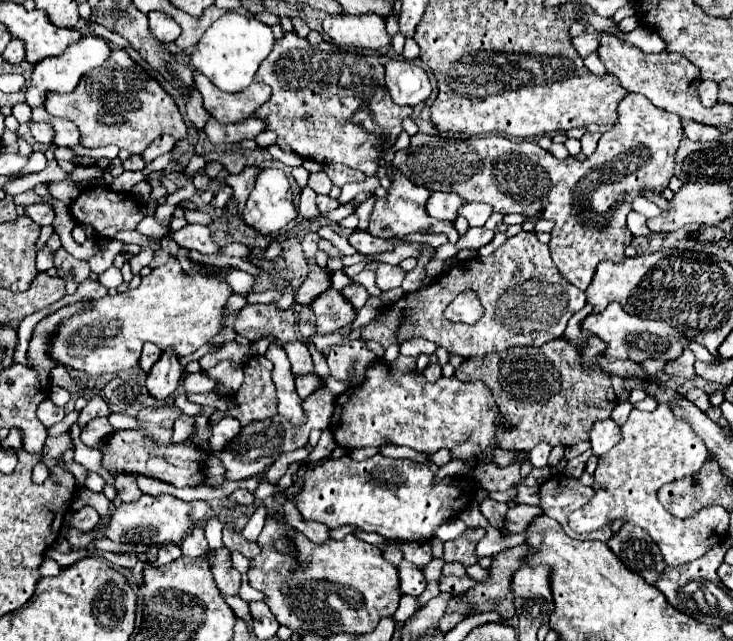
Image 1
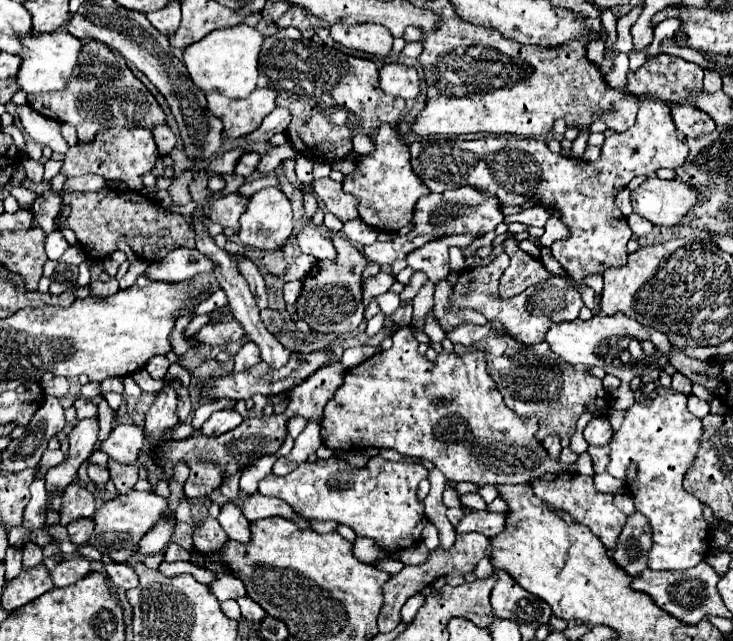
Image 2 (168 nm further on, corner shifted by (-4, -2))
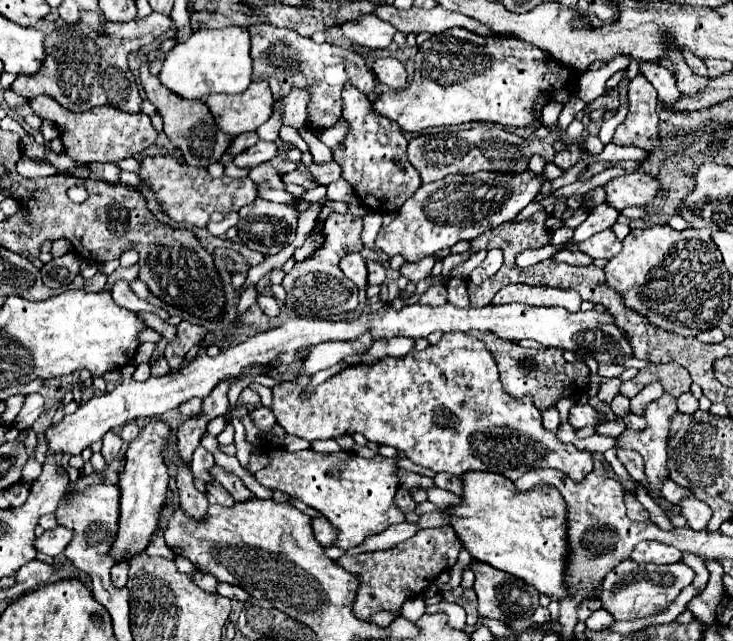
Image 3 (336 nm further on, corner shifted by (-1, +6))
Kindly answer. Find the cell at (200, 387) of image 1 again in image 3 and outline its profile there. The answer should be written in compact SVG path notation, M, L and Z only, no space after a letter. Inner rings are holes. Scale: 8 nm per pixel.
M361 336L355 342L327 342L327 344L319 344L313 346L311 352L305 356L305 366L303 372L307 376L313 376L319 370L331 368L333 364L347 360L347 358L355 358L363 352L367 352L371 348L371 340L369 336Z

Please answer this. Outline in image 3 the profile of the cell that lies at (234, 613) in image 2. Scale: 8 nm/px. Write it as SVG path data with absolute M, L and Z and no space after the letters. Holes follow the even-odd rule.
M201 570L201 572L189 574L189 576L191 576L193 584L197 584L199 588L203 588L203 590L205 590L205 592L209 592L209 594L215 594L215 586L217 586L217 580L215 580L211 574L207 574L205 570Z

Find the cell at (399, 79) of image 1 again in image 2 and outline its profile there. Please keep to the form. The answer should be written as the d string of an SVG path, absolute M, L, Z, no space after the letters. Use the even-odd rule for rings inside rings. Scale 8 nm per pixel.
M386 64L380 70L380 88L390 96L414 100L420 96L420 76L416 68L410 68L406 64Z

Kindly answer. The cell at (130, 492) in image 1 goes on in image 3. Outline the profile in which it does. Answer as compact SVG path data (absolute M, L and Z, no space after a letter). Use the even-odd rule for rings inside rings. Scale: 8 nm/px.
M109 430L103 438L103 448L101 448L101 454L103 454L103 458L105 458L105 462L107 464L111 464L119 454L121 454L121 438L119 438L119 434L115 432L115 430Z

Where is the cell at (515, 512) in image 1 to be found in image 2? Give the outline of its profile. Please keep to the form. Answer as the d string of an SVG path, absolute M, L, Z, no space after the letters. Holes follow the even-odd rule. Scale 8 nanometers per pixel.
M472 512L462 518L456 532L480 532L488 538L500 534L506 528L506 512Z

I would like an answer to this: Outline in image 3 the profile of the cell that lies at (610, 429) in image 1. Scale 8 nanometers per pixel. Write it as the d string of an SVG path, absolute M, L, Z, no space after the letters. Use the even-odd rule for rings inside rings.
M573 404L569 410L569 424L577 430L583 426L595 426L597 424L597 410L591 408L589 404Z

